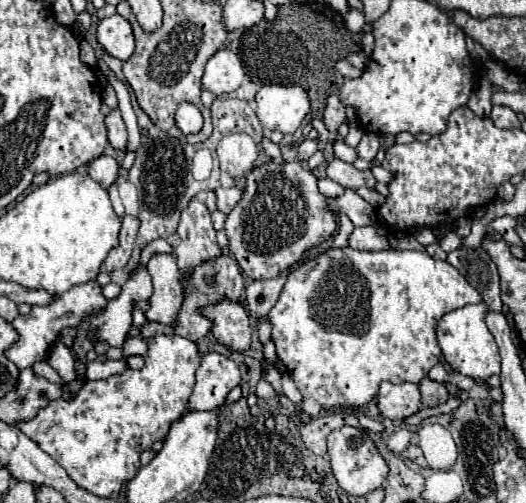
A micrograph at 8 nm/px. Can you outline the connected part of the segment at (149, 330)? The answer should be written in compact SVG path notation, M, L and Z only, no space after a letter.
M147 323L147 325L143 325L143 329L141 329L141 335L143 335L145 339L153 337L155 333L173 333L173 329L167 327L167 325L161 325L161 323Z

